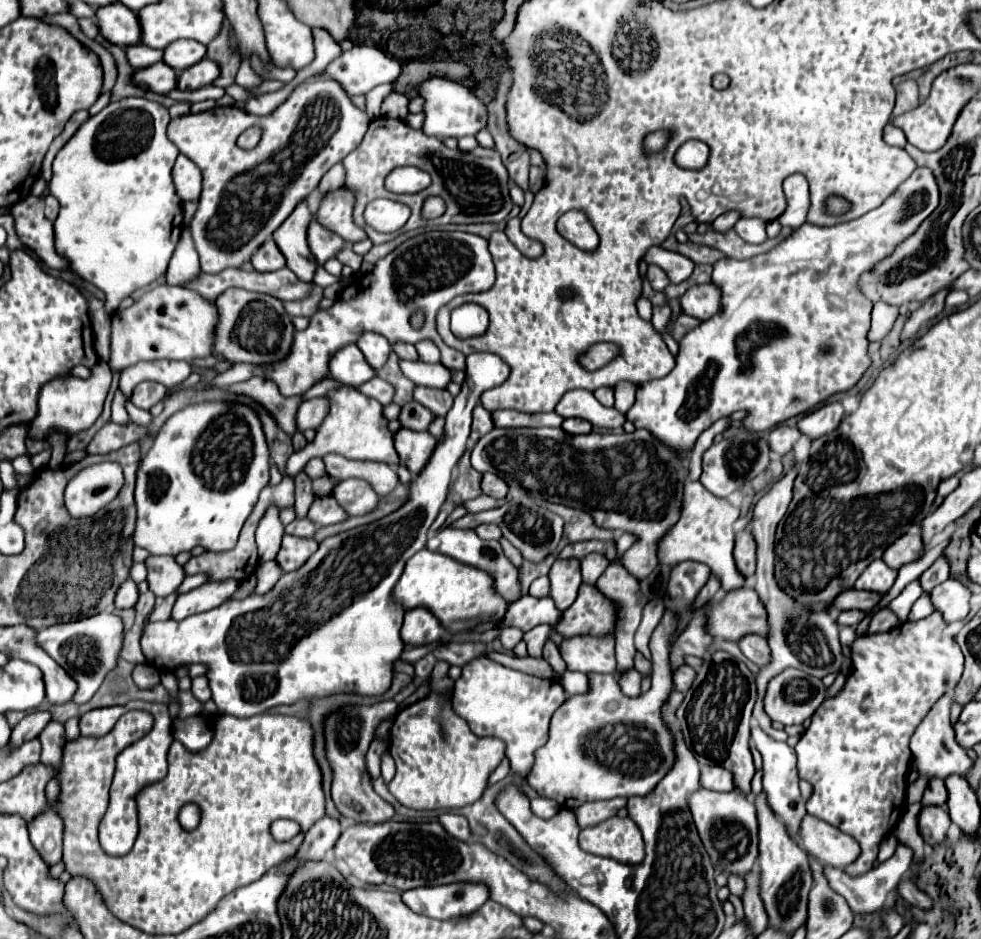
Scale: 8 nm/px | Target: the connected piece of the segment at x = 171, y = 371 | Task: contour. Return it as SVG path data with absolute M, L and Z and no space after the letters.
M141 361L131 365L127 371L121 373L119 387L125 397L131 397L131 391L141 381L159 381L165 387L173 387L189 377L189 363L187 361Z

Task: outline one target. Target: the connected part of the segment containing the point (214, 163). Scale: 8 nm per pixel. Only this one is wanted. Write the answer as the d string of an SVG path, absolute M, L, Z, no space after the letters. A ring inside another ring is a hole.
M329 79L299 85L285 103L281 103L273 113L263 117L255 117L239 107L213 107L203 113L187 113L183 117L171 119L167 127L167 137L203 173L203 191L199 197L199 207L189 223L189 231L201 259L201 271L219 273L227 267L241 267L245 261L249 261L251 255L291 215L295 205L307 199L307 195L319 185L321 177L335 163L343 161L347 153L359 147L367 127L367 113L351 103L351 99L337 81ZM253 125L259 125L263 129L259 145L251 151L239 149L235 143L237 133L243 133Z

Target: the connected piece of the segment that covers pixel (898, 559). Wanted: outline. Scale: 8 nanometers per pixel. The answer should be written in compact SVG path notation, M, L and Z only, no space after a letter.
M903 535L899 537L895 543L891 543L885 553L883 553L883 561L891 567L891 569L901 569L903 565L919 559L923 555L923 541L921 537L915 537L915 535Z

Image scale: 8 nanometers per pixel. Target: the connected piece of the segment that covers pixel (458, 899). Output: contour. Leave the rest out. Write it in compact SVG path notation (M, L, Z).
M473 881L435 885L427 889L409 889L403 893L403 903L407 903L415 913L433 919L471 915L487 899L489 899L487 885Z

